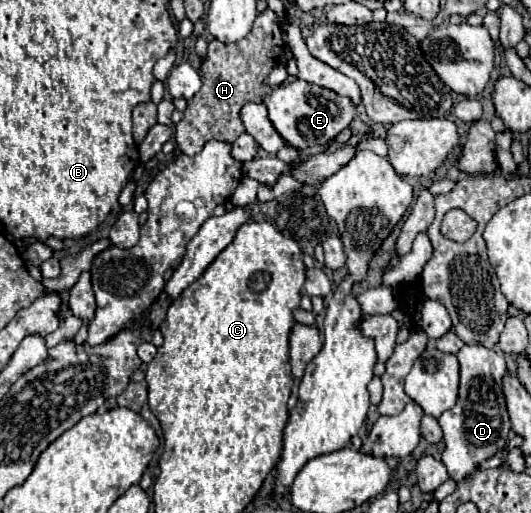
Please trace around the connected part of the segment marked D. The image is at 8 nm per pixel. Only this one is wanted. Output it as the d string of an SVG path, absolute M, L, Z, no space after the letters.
M464 346L456 354L460 360L460 394L452 410L446 410L438 422L444 432L442 464L454 482L470 478L480 462L492 458L508 442L510 418L502 394L502 376L506 374L504 356L484 346Z

